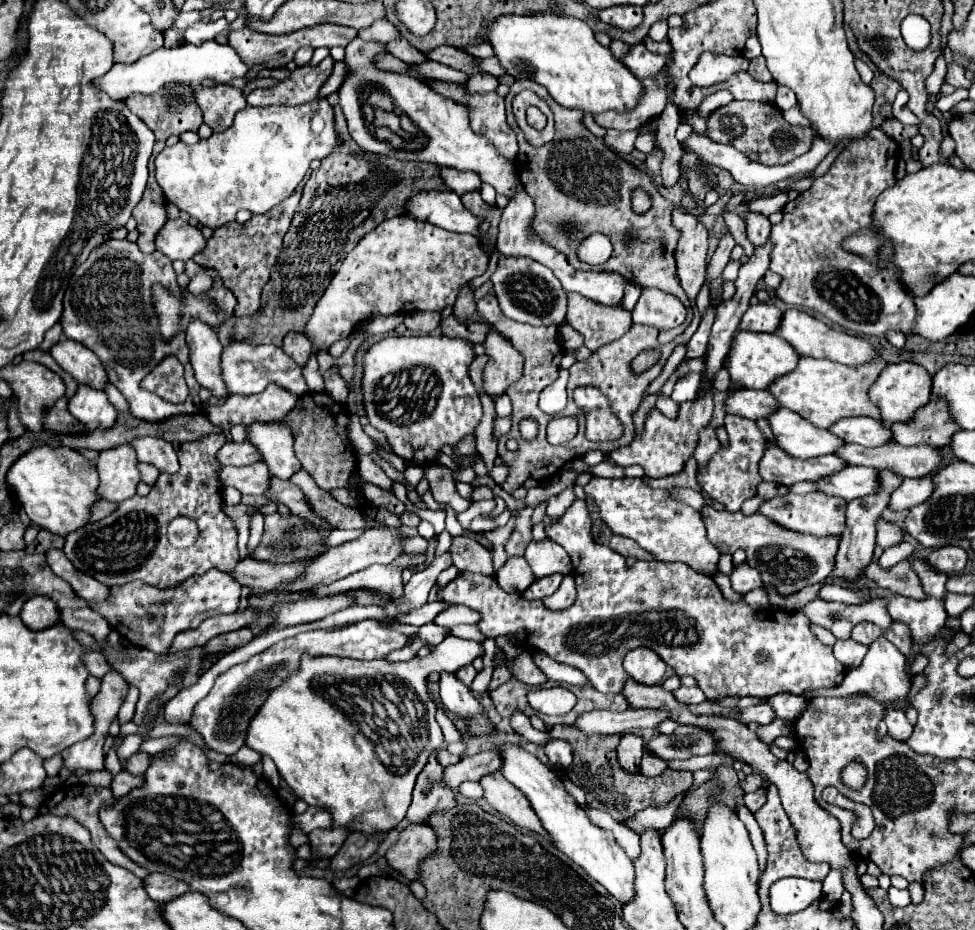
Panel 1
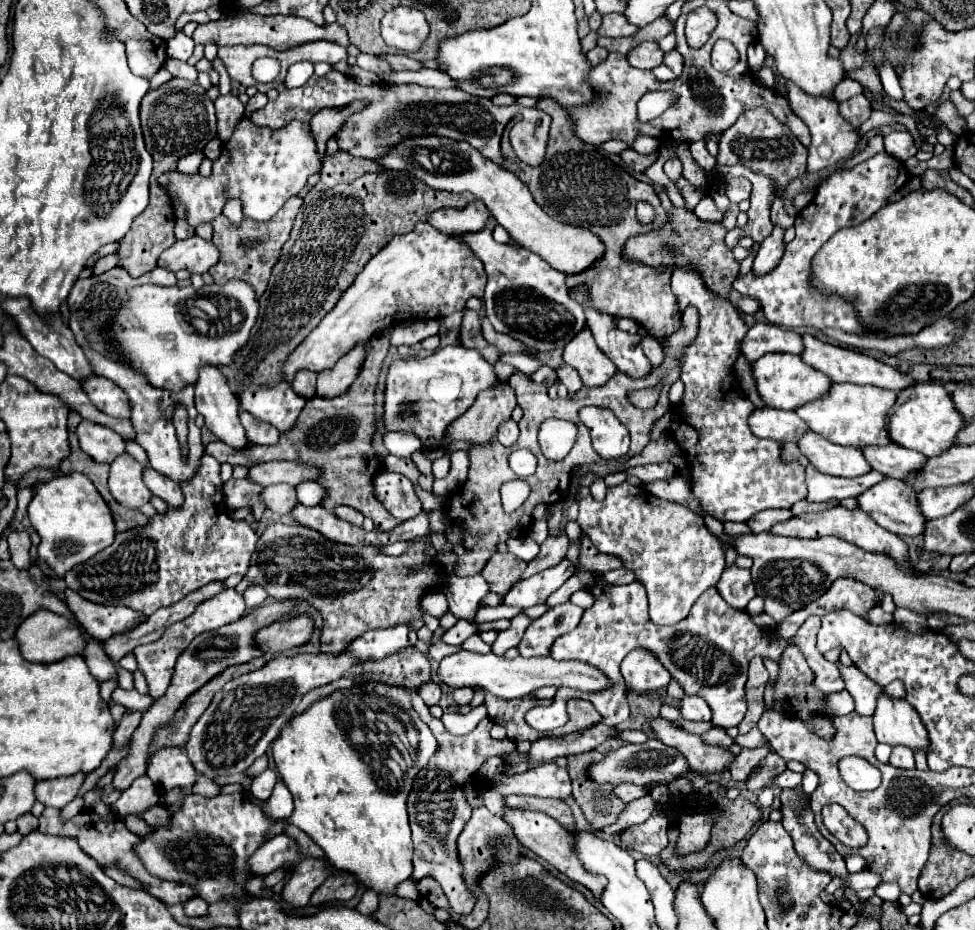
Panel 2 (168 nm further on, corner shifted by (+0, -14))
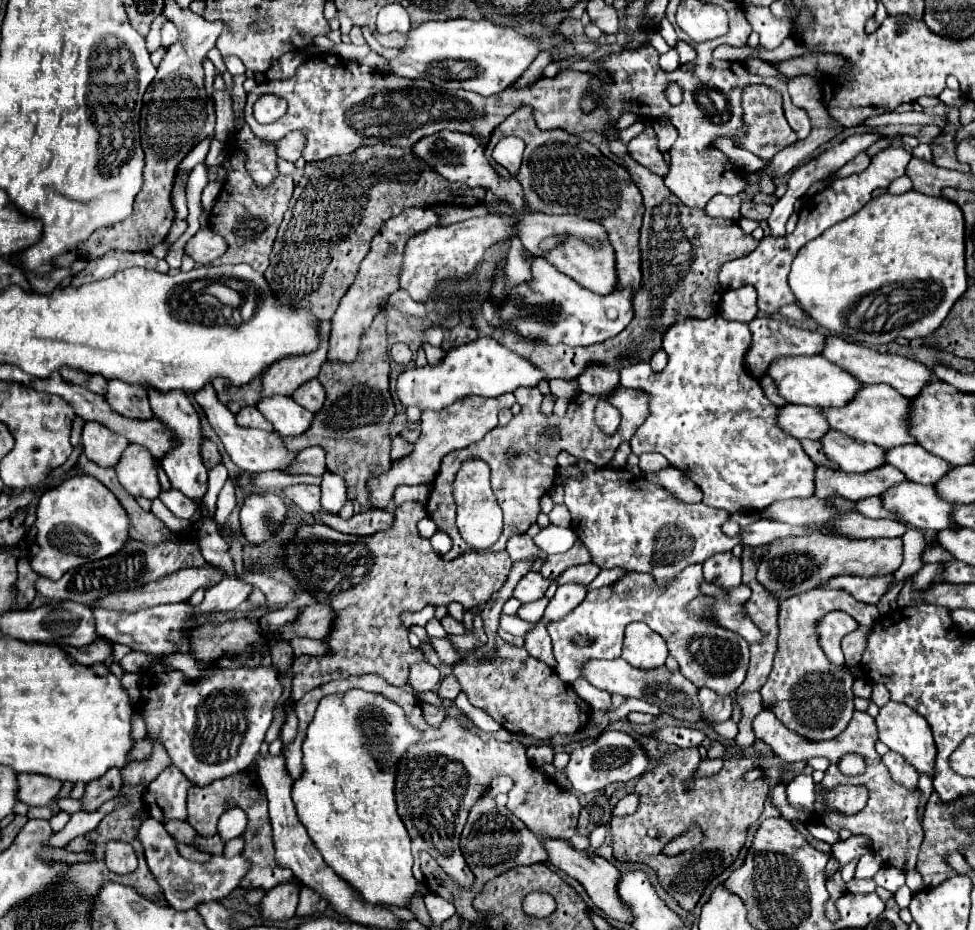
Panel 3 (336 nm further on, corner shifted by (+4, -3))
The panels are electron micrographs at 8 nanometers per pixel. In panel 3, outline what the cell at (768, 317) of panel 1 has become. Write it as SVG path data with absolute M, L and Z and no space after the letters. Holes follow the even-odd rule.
M756 317L750 321L750 333L752 333L752 345L744 357L746 369L752 377L762 377L768 369L768 363L780 355L818 355L824 347L824 335L812 333L794 325L788 325L786 321L774 319L774 317Z

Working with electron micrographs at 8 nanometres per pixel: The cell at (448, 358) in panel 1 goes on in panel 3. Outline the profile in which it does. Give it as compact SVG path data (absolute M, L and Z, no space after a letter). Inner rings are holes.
M476 339L472 343L464 343L460 347L450 349L444 355L444 359L436 365L406 367L396 379L396 397L402 403L402 407L418 407L420 411L440 411L468 395L498 397L502 393L514 391L520 385L534 387L540 379L546 379L542 371L538 371L536 367L532 367L532 363L502 347L498 341Z

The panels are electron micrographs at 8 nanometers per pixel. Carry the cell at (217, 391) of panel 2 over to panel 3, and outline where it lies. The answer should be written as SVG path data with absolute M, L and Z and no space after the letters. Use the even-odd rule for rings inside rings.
M206 383L200 391L194 393L196 403L204 409L212 429L216 431L216 435L220 437L220 441L224 443L226 453L230 455L230 459L244 471L280 471L286 469L292 461L294 461L294 453L288 453L288 449L282 445L282 441L270 433L270 431L262 431L262 429L252 429L252 427L240 427L236 423L236 415L232 411L228 411L228 407L224 407L224 403L220 403L212 383Z

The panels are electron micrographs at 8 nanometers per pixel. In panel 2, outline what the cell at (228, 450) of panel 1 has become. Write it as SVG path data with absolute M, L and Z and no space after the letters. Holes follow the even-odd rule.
M266 462L266 464L256 464L248 470L248 478L262 486L280 484L280 482L298 486L300 482L318 480L320 474L322 474L320 468L304 466L300 462Z

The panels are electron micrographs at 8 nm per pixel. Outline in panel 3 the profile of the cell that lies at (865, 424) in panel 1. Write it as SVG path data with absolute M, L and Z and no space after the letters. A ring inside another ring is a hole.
M918 443L886 449L884 459L886 463L900 469L908 481L922 485L934 485L950 469L950 465L944 459L928 453Z

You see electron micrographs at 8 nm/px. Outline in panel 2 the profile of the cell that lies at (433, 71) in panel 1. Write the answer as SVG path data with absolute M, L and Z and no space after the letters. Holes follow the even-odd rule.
M354 102L350 104L348 108L344 110L332 110L332 108L326 108L326 110L320 110L318 114L314 114L314 118L310 120L310 130L312 130L312 136L316 138L316 150L324 152L326 150L326 142L330 140L330 136L342 128L344 120L362 110L362 102Z

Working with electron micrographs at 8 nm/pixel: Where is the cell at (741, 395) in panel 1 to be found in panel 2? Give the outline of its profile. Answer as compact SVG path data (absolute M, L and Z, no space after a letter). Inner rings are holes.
M770 406L754 410L748 418L748 426L758 438L772 438L776 442L798 442L800 434L808 432L808 426L804 426L796 412L776 410Z

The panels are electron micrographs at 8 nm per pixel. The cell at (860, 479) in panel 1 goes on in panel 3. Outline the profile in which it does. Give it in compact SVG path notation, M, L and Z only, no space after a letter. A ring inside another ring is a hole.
M902 481L886 489L880 495L880 501L886 511L908 527L940 531L950 525L952 505L948 501L940 501L932 485Z

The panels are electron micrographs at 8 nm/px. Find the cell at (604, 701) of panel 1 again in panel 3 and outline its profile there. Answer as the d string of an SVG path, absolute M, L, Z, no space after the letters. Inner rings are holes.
M534 559L514 561L510 575L500 591L496 591L488 603L484 603L484 609L480 613L484 621L484 631L488 635L488 643L480 647L478 653L488 653L488 657L504 657L504 663L474 663L474 659L468 655L468 659L454 665L454 675L462 685L462 691L470 697L470 703L484 709L494 721L498 721L504 729L512 733L522 735L534 735L538 739L550 739L556 733L576 733L584 729L590 721L592 709L584 699L580 699L568 683L560 681L556 671L548 665L544 665L540 659L532 659L524 649L518 649L514 645L508 645L502 641L494 629L494 621L498 621L504 601L512 595L516 583L530 571L534 565Z

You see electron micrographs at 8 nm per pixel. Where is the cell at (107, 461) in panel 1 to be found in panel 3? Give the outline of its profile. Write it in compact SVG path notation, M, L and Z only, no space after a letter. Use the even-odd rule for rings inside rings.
M128 445L120 457L120 461L114 465L114 471L118 475L120 485L132 495L132 497L146 497L154 499L160 493L160 483L154 469L154 457L140 445Z

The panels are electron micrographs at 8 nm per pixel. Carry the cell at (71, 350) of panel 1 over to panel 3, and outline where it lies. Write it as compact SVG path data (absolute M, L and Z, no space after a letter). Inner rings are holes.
M108 379L108 391L104 393L106 403L124 417L130 419L150 419L152 411L148 405L148 395L142 385L130 385L120 379Z

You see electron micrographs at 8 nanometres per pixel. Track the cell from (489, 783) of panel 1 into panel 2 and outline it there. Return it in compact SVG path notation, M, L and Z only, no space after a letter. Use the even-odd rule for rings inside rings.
M506 808L504 812L504 820L514 828L516 838L520 838L520 842L532 850L536 856L540 856L542 860L546 860L550 866L554 866L558 872L566 874L570 880L586 886L596 900L600 900L600 894L604 890L604 878L584 870L584 866L580 866L580 860L576 858L576 854L572 854L572 838L568 838L568 832L564 830L562 824L558 824L554 818L550 818L548 814L542 812L530 812L530 810L510 810Z

